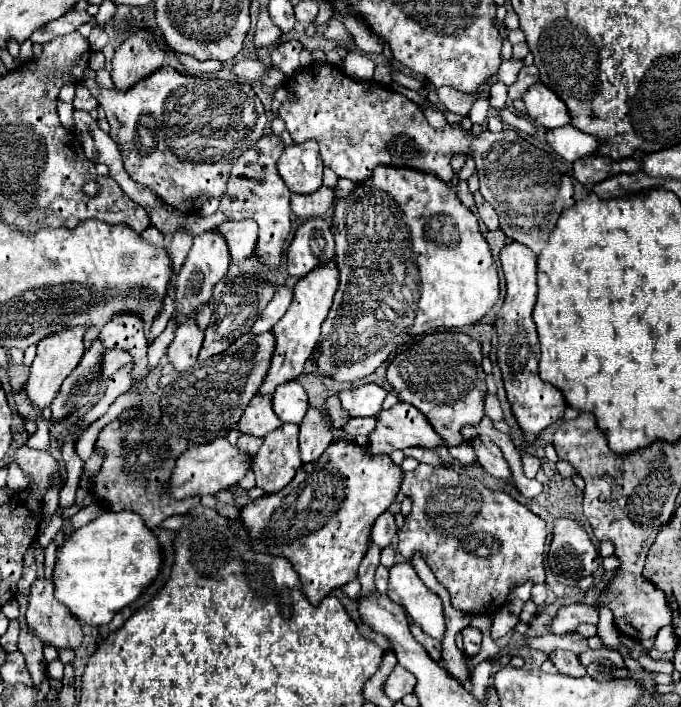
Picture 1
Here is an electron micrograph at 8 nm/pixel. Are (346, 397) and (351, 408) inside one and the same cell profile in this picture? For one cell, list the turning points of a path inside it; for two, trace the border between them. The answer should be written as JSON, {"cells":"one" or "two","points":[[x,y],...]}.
{"cells":"one","points":[[349,403]]}

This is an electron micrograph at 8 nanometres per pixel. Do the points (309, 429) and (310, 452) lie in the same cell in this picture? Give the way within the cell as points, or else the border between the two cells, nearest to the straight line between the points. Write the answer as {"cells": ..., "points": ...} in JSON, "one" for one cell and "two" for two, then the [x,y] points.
{"cells":"one","points":[[312,441]]}

